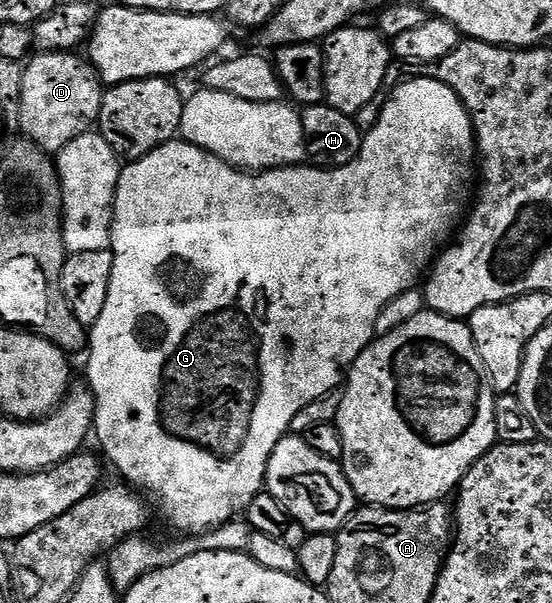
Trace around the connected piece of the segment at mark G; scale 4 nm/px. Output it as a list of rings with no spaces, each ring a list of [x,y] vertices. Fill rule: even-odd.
[[[425,75],[425,77],[414,76],[411,83],[402,83],[390,93],[393,94],[390,95],[389,102],[386,100],[382,104],[381,114],[375,123],[375,127],[364,134],[361,150],[357,158],[338,169],[326,169],[324,167],[314,167],[309,163],[302,163],[300,165],[282,165],[276,169],[267,169],[258,173],[242,171],[233,165],[228,165],[223,159],[195,147],[190,141],[184,139],[168,141],[166,145],[161,145],[155,151],[143,155],[138,161],[128,162],[122,168],[117,180],[115,199],[113,200],[113,240],[111,242],[113,270],[111,271],[111,287],[107,291],[107,303],[103,307],[103,315],[99,315],[99,319],[87,333],[87,354],[89,353],[89,378],[87,378],[87,384],[95,399],[93,433],[95,434],[95,441],[97,437],[102,451],[105,452],[106,458],[104,457],[104,460],[106,462],[109,460],[126,477],[124,480],[130,486],[136,487],[142,494],[150,493],[157,500],[162,515],[178,529],[178,534],[208,533],[209,530],[217,529],[220,525],[227,525],[230,521],[240,518],[244,514],[245,510],[249,508],[251,499],[255,499],[258,493],[262,492],[265,483],[265,472],[269,466],[271,455],[277,444],[290,432],[295,415],[307,407],[308,404],[311,404],[312,401],[327,396],[342,384],[343,374],[348,370],[349,366],[356,362],[358,355],[363,350],[370,348],[375,337],[377,320],[385,306],[389,305],[399,295],[403,295],[409,289],[414,288],[426,276],[427,270],[435,260],[435,254],[454,236],[455,230],[462,224],[463,218],[466,216],[467,206],[471,201],[469,188],[472,185],[474,188],[475,185],[475,138],[473,136],[473,124],[468,111],[465,110],[464,103],[459,99],[459,95],[455,95],[455,91],[451,91],[451,87],[439,83],[431,75]]]

